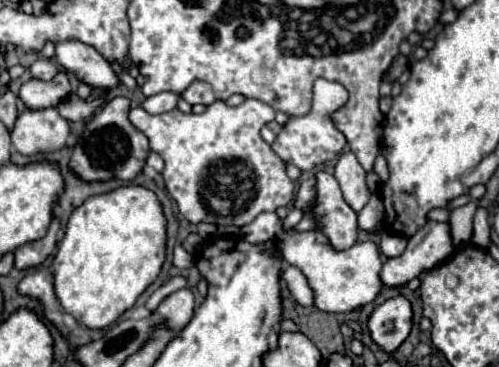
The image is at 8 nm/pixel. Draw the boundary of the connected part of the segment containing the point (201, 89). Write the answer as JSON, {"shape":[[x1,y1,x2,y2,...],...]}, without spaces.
{"shape":[[195,81,189,85,189,89,183,93,183,99,191,105,197,105,197,103,203,103,203,105,209,105,215,101,215,95,213,95,213,89,209,83,205,81]]}

